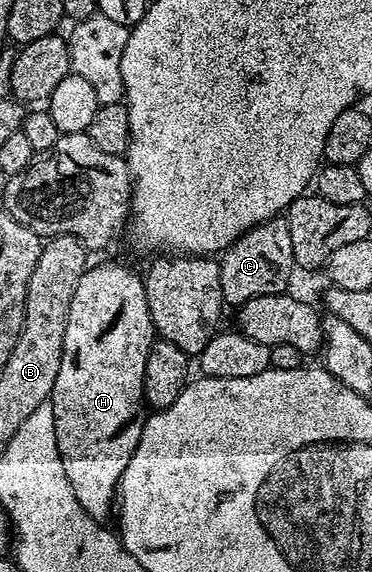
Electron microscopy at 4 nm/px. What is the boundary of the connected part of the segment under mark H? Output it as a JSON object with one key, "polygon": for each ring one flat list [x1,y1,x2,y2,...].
{"polygon":[[125,264,86,267,83,278,79,278,79,286,75,286,75,298,71,298,67,334,63,334,59,378,55,378,48,403,53,405,55,438,59,442,63,470,67,470,67,482,71,482,75,498,79,498,79,506,83,506,83,510,87,510,87,514,98,522,108,521,109,511,112,508,114,511,121,475,127,470,135,446,139,446,139,438,143,434,147,419,143,382,147,354,154,339,144,279,136,276]]}

